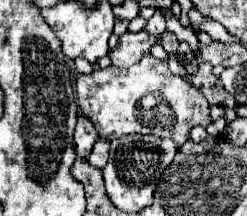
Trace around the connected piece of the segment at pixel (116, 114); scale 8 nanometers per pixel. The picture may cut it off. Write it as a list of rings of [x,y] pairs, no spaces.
[[[145,56],[127,70],[114,66],[95,68],[93,74],[79,74],[77,78],[79,108],[85,118],[93,122],[99,138],[117,140],[127,134],[153,134],[157,138],[171,138],[177,146],[189,140],[193,126],[209,126],[209,104],[205,96],[189,86],[183,78],[169,72],[167,62]]]

